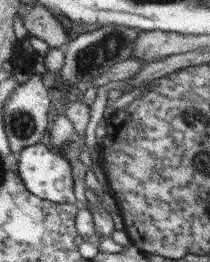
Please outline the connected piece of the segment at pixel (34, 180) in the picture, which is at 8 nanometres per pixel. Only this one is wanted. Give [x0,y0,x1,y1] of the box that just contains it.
[17,143,77,204]

